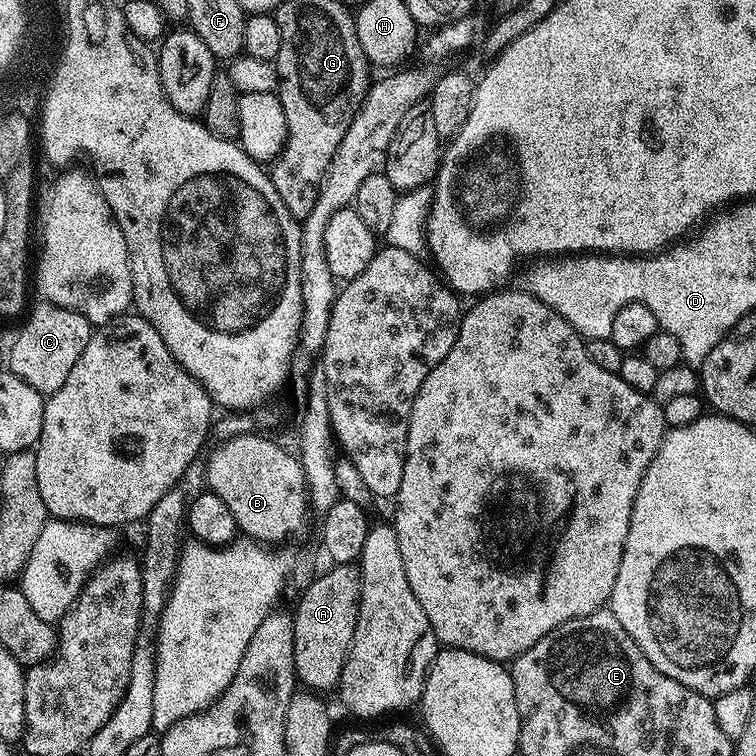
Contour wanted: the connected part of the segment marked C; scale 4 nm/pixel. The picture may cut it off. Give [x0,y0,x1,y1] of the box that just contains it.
[7,303,94,394]

